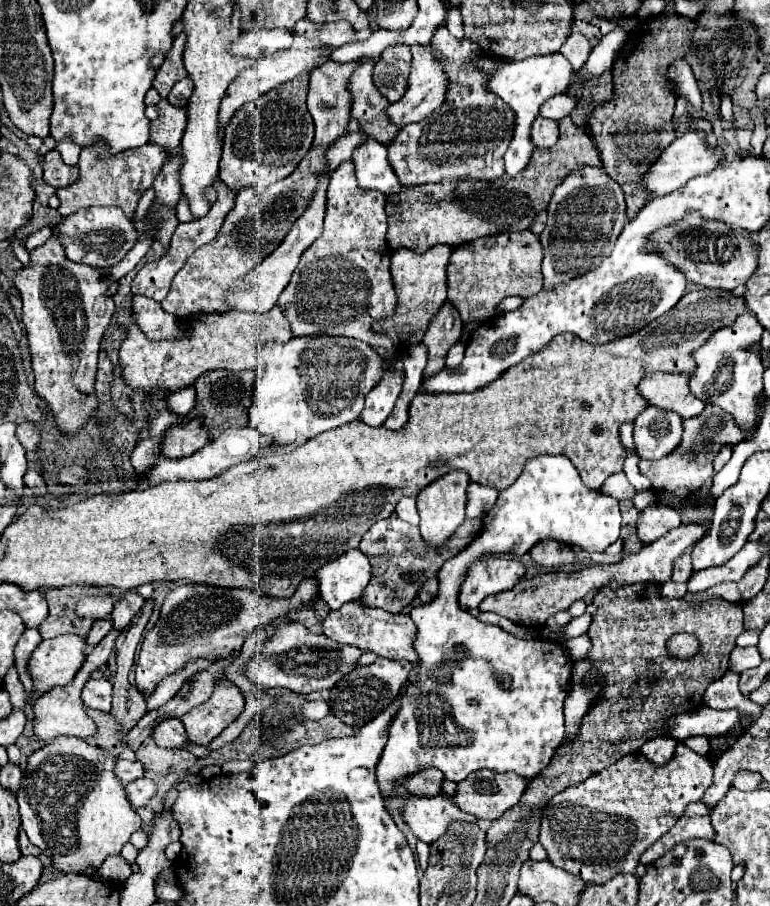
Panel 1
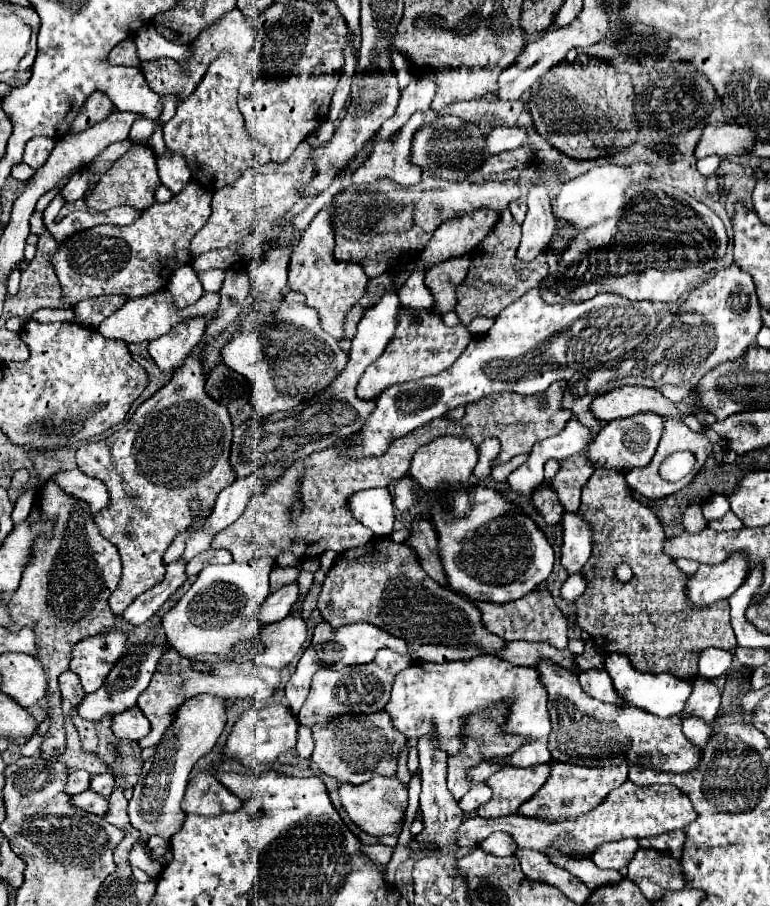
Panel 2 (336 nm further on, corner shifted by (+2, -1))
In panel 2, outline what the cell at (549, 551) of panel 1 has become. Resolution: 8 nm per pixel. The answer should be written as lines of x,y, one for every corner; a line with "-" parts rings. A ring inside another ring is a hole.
541,485
539,489
535,489
531,497
531,505
539,511
539,515
545,519
547,525
557,525
565,511
549,485

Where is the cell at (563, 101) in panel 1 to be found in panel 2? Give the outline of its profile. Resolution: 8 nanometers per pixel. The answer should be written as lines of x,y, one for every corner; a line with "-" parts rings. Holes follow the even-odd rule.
497,127
487,135
487,151
501,153
523,145
527,139
527,131
521,127

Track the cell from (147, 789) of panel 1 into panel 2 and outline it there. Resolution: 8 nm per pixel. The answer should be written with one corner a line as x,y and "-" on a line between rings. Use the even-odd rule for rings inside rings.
87,789
79,795
73,797
73,805
77,805
79,809
83,811
89,811
89,813
95,813
95,815
105,815
109,811
109,799

